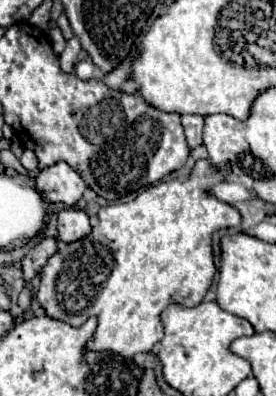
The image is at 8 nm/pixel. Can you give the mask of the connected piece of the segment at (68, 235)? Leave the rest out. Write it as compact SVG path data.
M74 207L74 209L62 211L58 215L58 237L56 237L56 241L74 243L74 241L86 237L90 231L92 231L92 227L88 223L86 211L80 211Z

